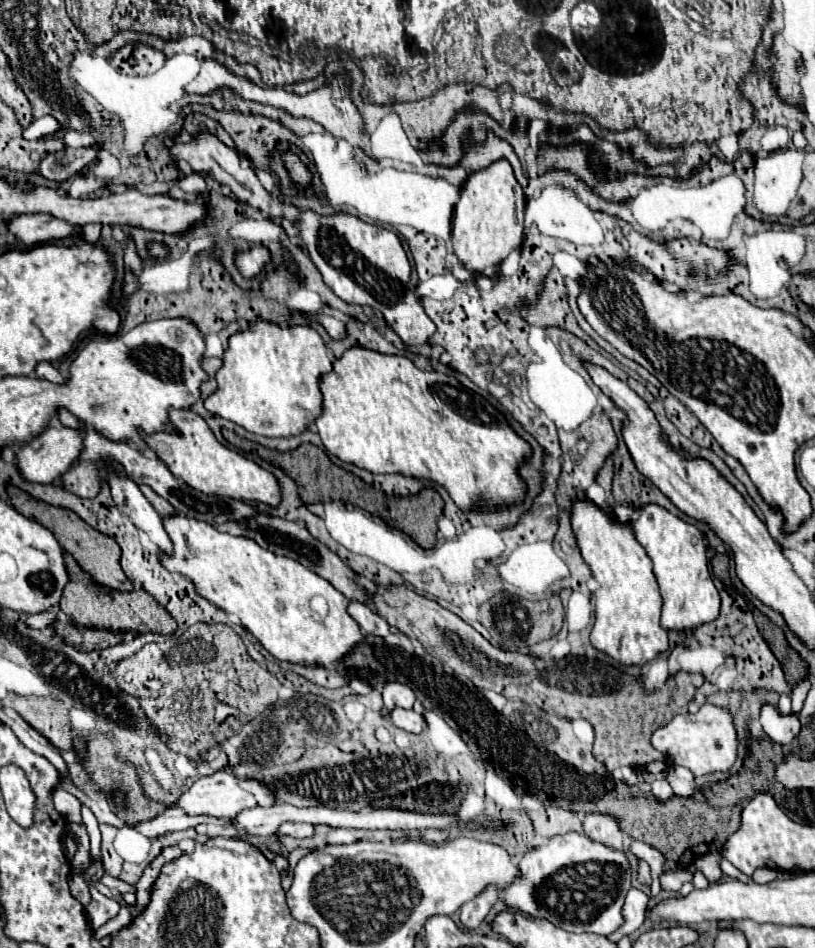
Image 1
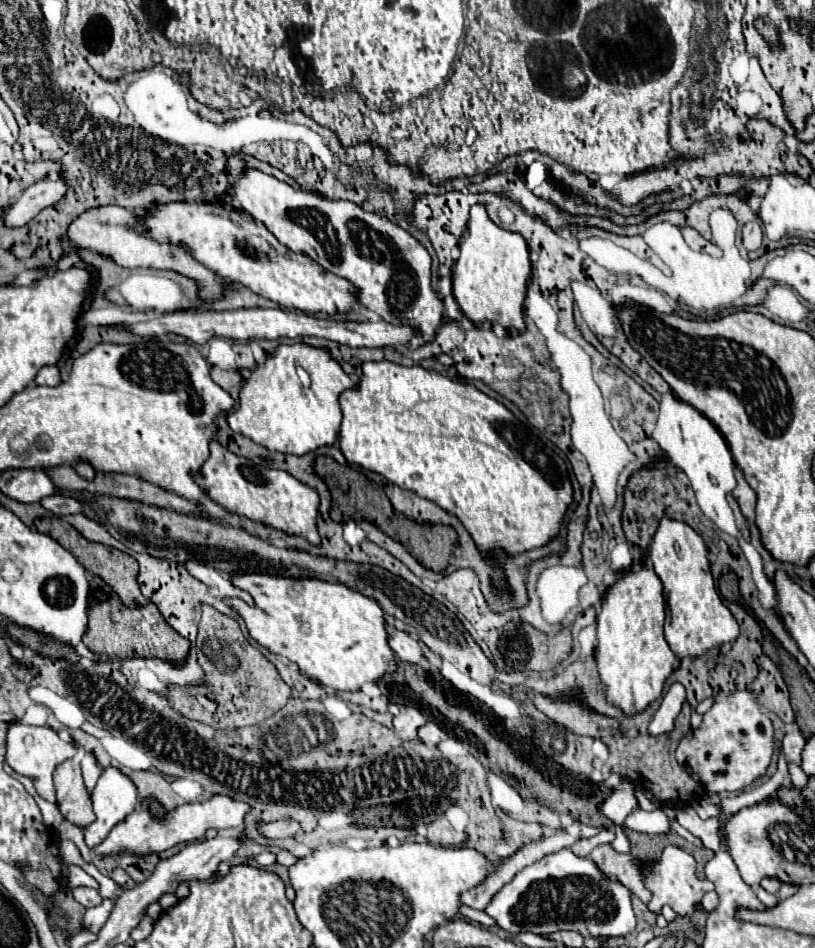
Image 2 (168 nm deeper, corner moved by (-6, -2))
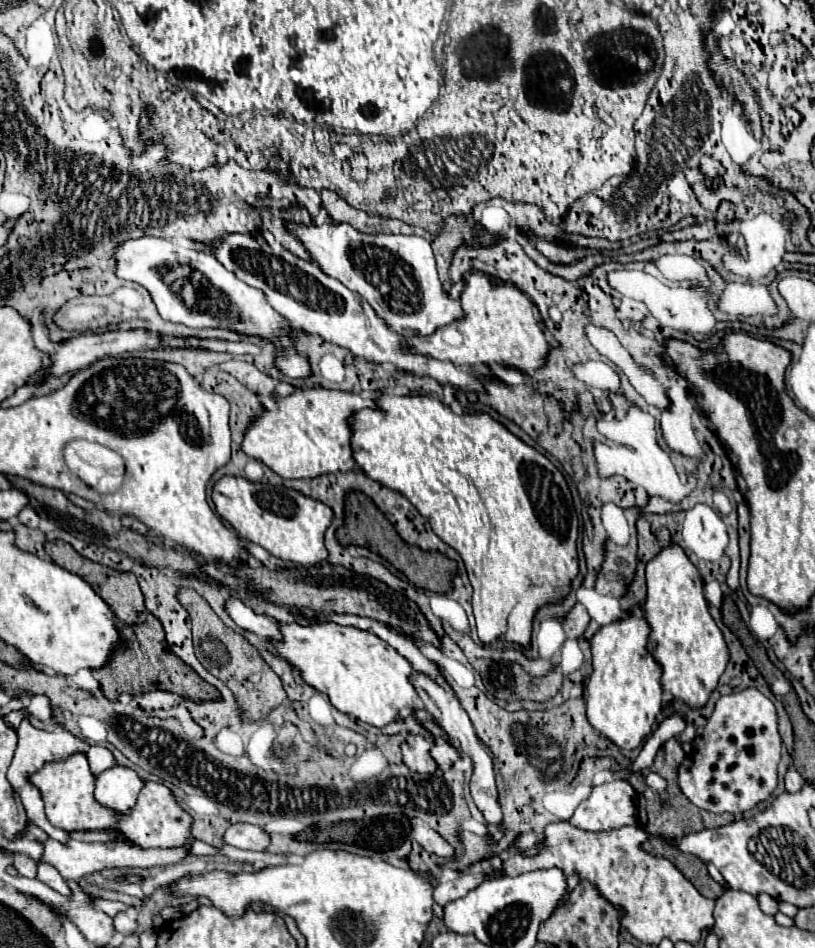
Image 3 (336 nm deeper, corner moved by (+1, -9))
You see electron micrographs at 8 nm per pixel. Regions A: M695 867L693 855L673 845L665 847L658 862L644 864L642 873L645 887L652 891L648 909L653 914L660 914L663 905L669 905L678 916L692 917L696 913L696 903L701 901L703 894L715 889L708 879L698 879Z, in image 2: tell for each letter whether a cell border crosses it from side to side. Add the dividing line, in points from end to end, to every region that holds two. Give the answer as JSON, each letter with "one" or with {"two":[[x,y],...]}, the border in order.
{"A":"one"}

